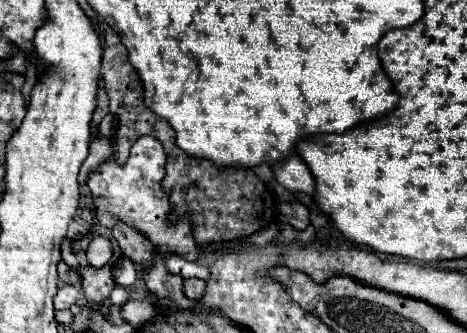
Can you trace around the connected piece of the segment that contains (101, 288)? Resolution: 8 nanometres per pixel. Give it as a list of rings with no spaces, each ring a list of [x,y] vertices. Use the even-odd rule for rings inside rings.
[[[82,264],[80,276],[82,276],[82,294],[90,304],[102,304],[110,292],[114,290],[114,280],[112,280],[112,266],[106,264],[104,268],[90,268],[88,264]]]

